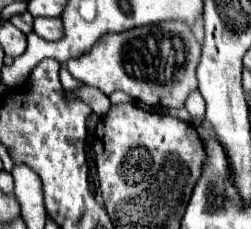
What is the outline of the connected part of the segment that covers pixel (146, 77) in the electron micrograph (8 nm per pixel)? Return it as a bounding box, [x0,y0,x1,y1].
[66,20,202,108]

